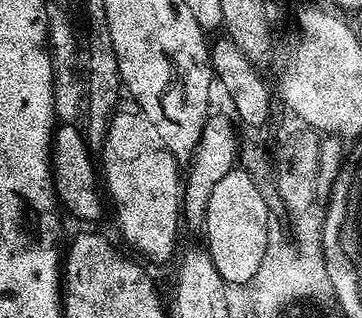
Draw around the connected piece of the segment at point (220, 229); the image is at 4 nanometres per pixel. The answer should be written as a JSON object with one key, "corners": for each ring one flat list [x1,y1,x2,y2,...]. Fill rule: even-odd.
{"corners":[[240,167,231,169,210,194,202,232,208,236,206,248,210,259,214,267,218,267,218,275,222,275,224,284,229,287,254,279,254,273,262,264,270,226,268,200,265,194,258,191,251,175]]}

